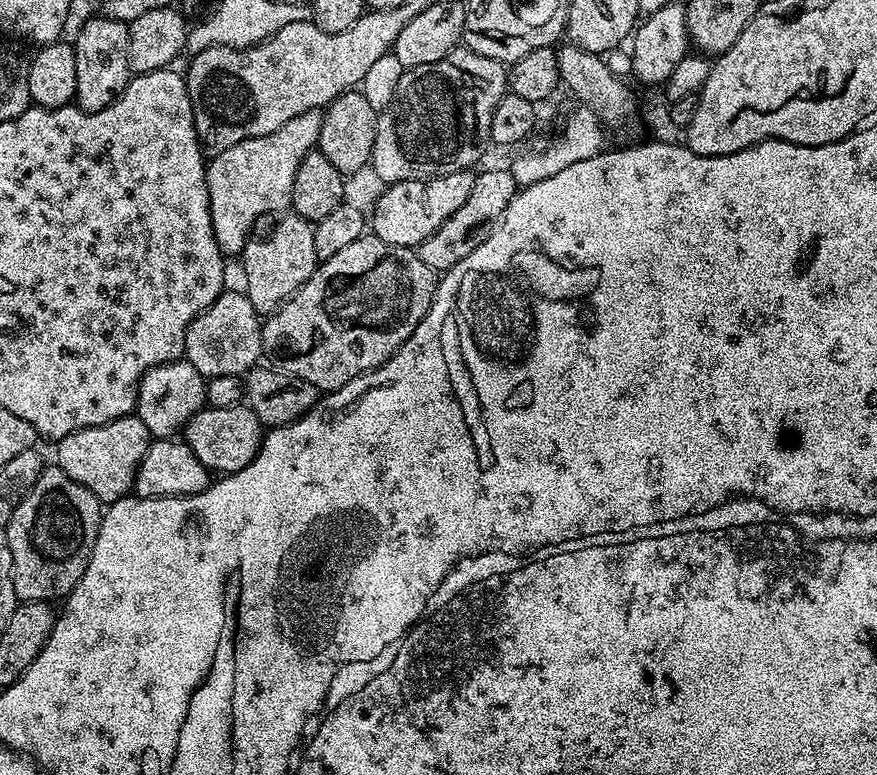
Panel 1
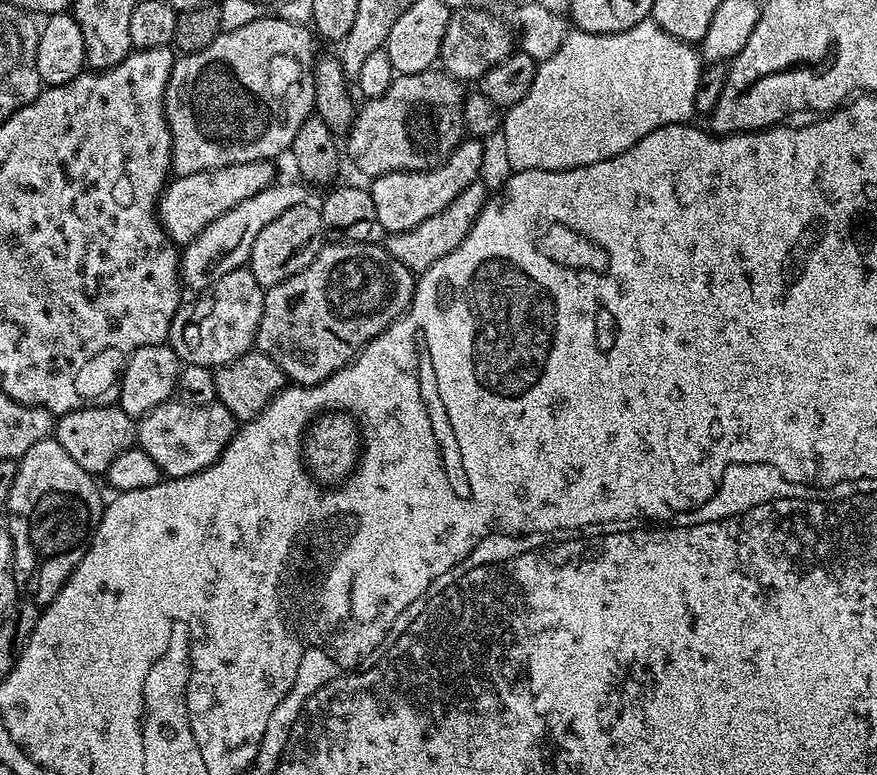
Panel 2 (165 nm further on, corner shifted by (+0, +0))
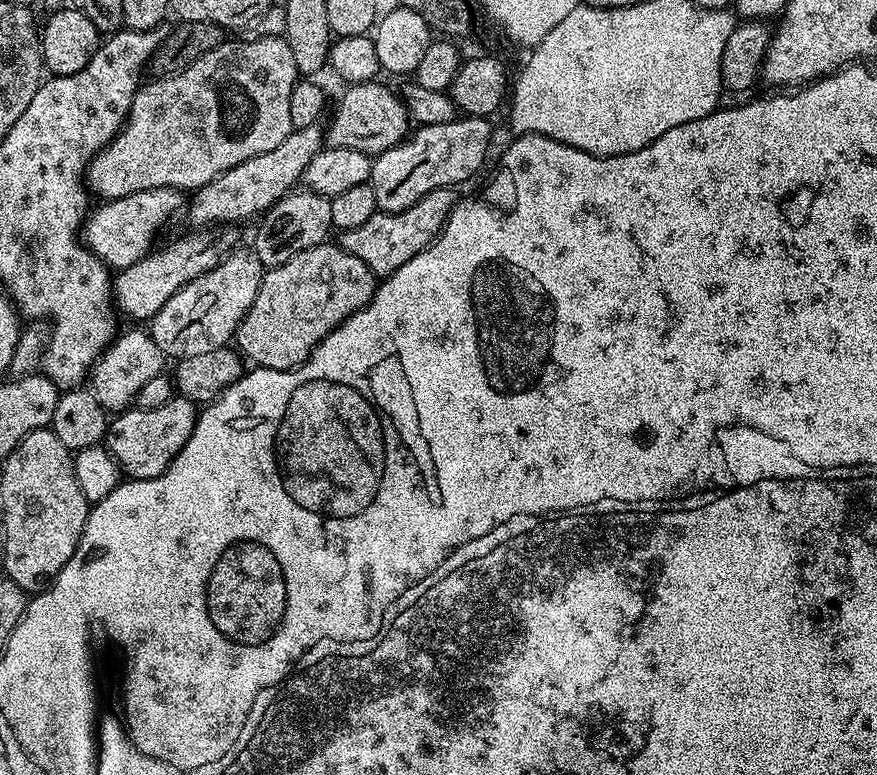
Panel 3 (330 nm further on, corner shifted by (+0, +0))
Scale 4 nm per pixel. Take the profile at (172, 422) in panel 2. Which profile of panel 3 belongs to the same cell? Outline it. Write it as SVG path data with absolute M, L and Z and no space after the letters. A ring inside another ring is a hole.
M179 394L173 395L166 406L158 406L155 410L142 410L132 406L109 419L102 443L118 462L125 477L133 480L158 478L158 474L162 474L170 466L178 450L182 450L182 446L190 442L197 415L197 405Z

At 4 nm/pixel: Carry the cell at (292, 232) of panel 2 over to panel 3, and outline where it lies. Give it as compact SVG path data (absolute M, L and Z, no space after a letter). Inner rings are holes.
M293 190L287 192L274 207L263 213L258 223L260 229L256 232L254 250L265 269L277 268L290 262L294 254L302 254L302 250L310 250L329 239L328 232L333 231L330 199L327 196L319 196L316 192Z

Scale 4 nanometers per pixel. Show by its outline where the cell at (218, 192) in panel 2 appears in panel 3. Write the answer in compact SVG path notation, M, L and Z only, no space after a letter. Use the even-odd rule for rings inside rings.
M155 188L138 190L138 194L126 194L126 198L101 203L100 209L87 217L82 229L82 239L96 257L107 264L109 269L119 270L134 266L149 252L153 251L152 239L160 232L160 227L186 204L185 197L178 188Z

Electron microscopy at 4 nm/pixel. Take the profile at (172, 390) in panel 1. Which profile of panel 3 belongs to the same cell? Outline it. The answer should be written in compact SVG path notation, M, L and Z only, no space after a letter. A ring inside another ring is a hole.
M121 331L92 367L90 390L98 398L105 413L119 414L135 401L138 390L142 390L142 386L150 382L150 378L159 376L165 371L164 363L166 363L164 352L147 331Z

